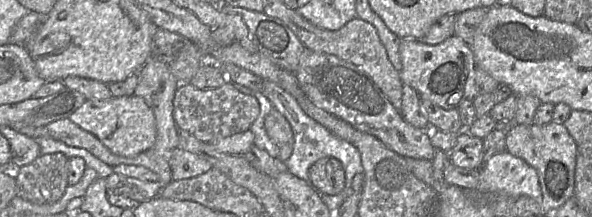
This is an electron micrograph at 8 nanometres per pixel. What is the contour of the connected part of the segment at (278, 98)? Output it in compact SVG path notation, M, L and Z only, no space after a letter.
M264 80L263 88L260 92L253 91L244 86L239 86L236 89L245 95L252 96L258 100L260 104L260 112L250 130L254 134L254 144L259 149L268 152L273 158L278 157L278 151L276 145L266 132L265 119L274 107L288 120L294 134L294 146L291 156L286 161L286 165L288 172L292 175L309 182L310 167L317 160L325 157L335 158L342 163L346 177L345 184L347 187L352 187L352 181L355 175L363 173L361 154L359 150L353 144L333 135L324 126L307 115L299 106L296 99L279 85L268 80Z

